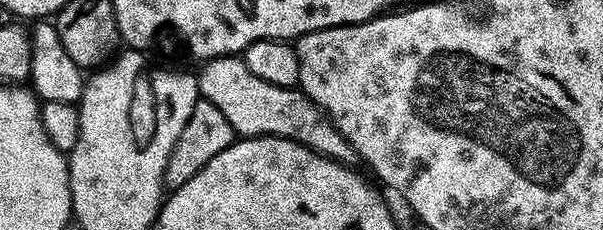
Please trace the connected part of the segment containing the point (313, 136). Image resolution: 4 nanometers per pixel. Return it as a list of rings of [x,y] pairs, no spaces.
[[[237,55],[206,60],[200,67],[202,69],[197,73],[198,94],[222,110],[223,117],[230,121],[238,136],[283,136],[345,166],[358,162],[354,147],[335,129],[325,112],[306,98],[304,92],[272,86],[270,82],[263,81],[251,73],[245,61]]]

